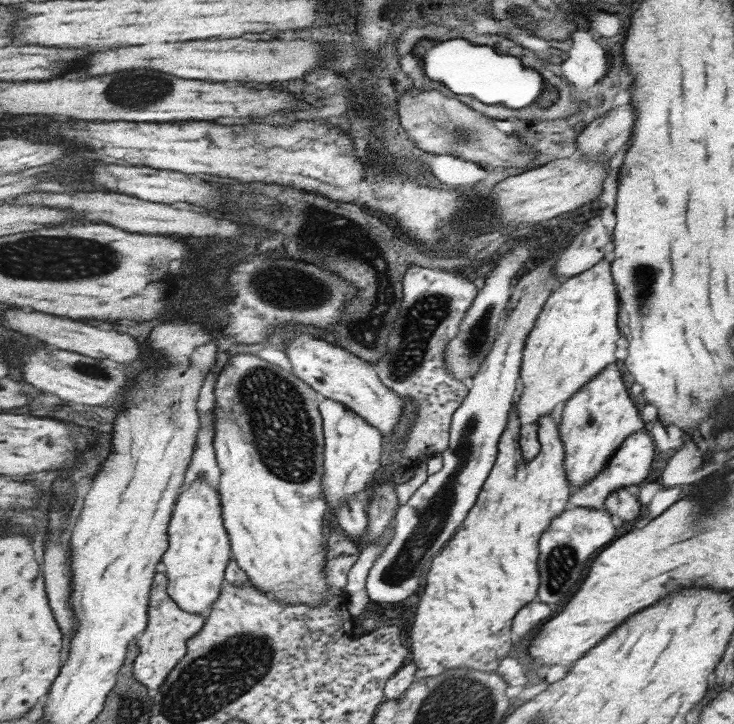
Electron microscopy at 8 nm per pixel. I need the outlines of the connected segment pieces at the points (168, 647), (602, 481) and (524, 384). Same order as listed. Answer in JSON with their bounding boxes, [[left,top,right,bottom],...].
[[134,572,207,693],[570,431,653,510],[517,258,622,463]]

